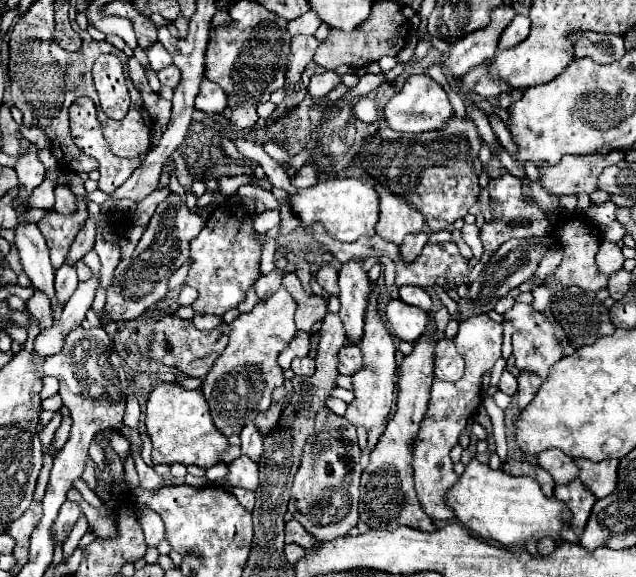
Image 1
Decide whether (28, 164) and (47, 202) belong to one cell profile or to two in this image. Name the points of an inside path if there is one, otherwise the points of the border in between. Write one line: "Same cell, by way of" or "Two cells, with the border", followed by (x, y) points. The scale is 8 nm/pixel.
Two cells, with the border (30, 207), (28, 206), (28, 198), (46, 178)

